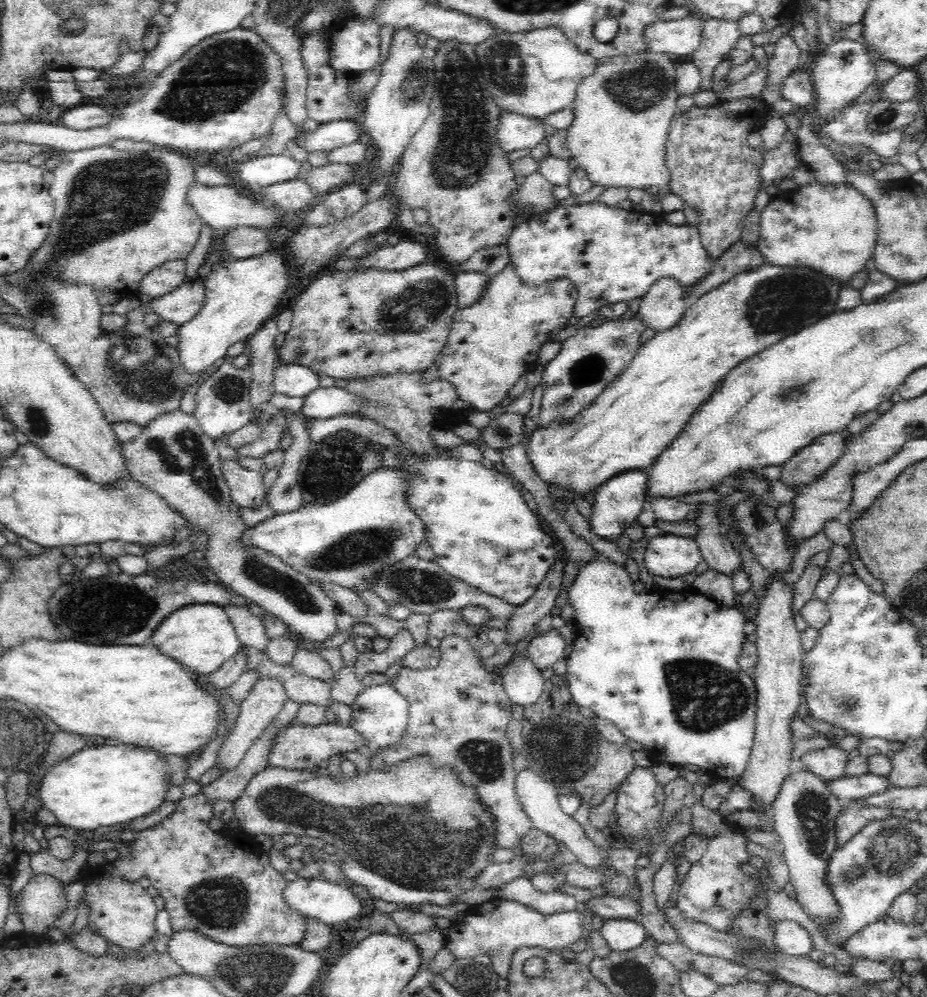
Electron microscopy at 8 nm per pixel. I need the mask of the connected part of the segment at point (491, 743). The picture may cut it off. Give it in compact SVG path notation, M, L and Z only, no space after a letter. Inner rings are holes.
M450 635L439 644L439 661L435 667L414 670L402 667L393 687L409 704L405 735L396 746L373 748L369 758L373 770L390 770L396 763L412 757L430 755L437 766L451 766L455 774L466 774L482 786L485 806L497 822L498 848L514 849L533 828L516 795L516 771L507 733L512 718L512 702L503 687L503 679L486 671L474 645L458 635ZM466 694L465 699L460 695Z

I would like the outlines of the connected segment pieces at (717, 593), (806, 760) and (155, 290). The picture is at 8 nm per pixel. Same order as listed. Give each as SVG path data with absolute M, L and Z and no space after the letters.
M709 569L704 574L697 576L691 585L696 593L714 598L719 604L732 607L737 604L732 582L730 577Z
M832 745L809 751L802 756L802 763L807 766L807 770L811 770L826 782L843 778L848 760L848 752Z
M185 260L168 261L144 275L135 297L142 303L148 303L177 290L185 282Z

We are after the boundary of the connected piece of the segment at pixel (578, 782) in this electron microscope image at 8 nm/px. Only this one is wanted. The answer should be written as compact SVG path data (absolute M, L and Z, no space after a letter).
M554 674L551 679L546 679L543 684L542 694L538 697L538 700L523 706L524 716L521 720L523 724L523 754L530 771L538 774L546 782L550 782L556 789L561 787L574 789L592 808L602 805L606 796L612 790L618 789L637 766L628 746L618 746L608 742L602 734L595 730L591 719L586 720L578 712L579 706L578 708L576 706L577 704L573 701L568 690L568 683L566 683L564 675Z

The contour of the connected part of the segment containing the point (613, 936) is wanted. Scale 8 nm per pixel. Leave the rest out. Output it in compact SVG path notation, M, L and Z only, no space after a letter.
M630 919L604 921L600 932L611 950L618 952L634 950L647 939L642 924Z

